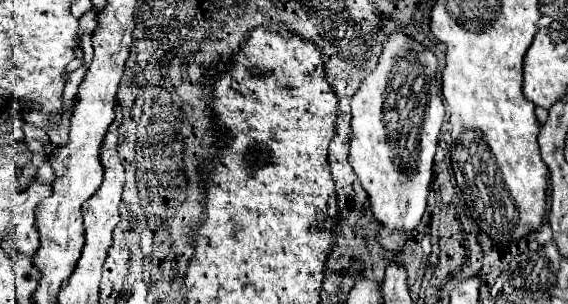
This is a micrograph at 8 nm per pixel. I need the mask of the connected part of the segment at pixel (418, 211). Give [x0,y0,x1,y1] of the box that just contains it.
[349,31,445,253]

